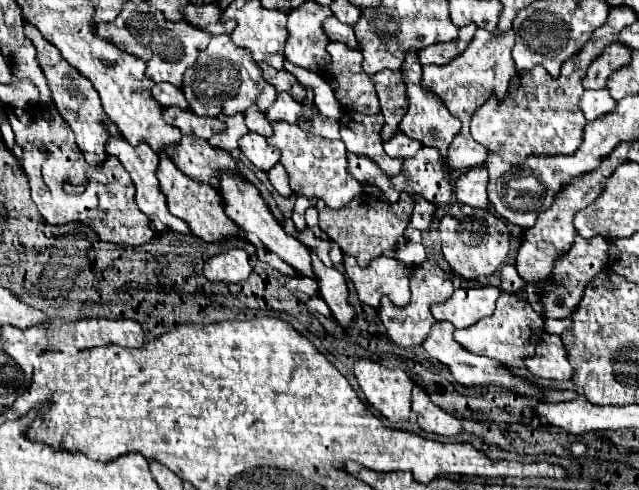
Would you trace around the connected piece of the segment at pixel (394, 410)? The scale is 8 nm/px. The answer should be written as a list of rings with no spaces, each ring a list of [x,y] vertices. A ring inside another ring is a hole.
[[[357,357],[353,373],[367,401],[391,421],[407,421],[413,381],[401,369],[389,369],[369,357]]]

